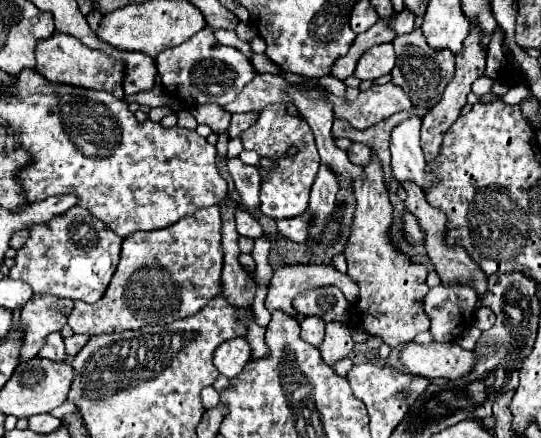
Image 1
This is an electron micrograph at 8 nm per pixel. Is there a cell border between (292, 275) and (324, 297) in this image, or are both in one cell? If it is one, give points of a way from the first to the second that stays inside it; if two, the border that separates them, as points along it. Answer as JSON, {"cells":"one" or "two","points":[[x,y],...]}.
{"cells":"two","points":[[297,316],[297,311],[293,308],[293,300],[305,292],[327,286],[339,288],[345,295],[345,298],[352,303]]}

